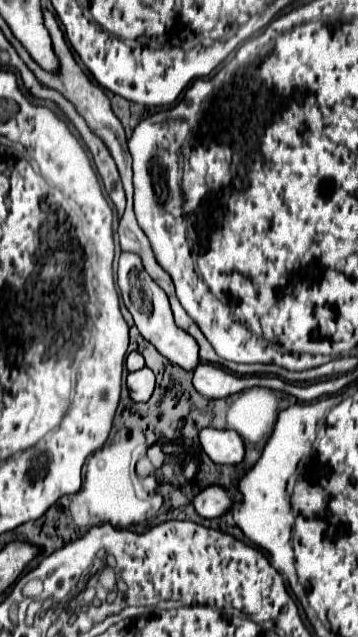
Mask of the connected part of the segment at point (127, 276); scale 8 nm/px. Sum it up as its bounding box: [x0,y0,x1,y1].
[116,252,200,372]

